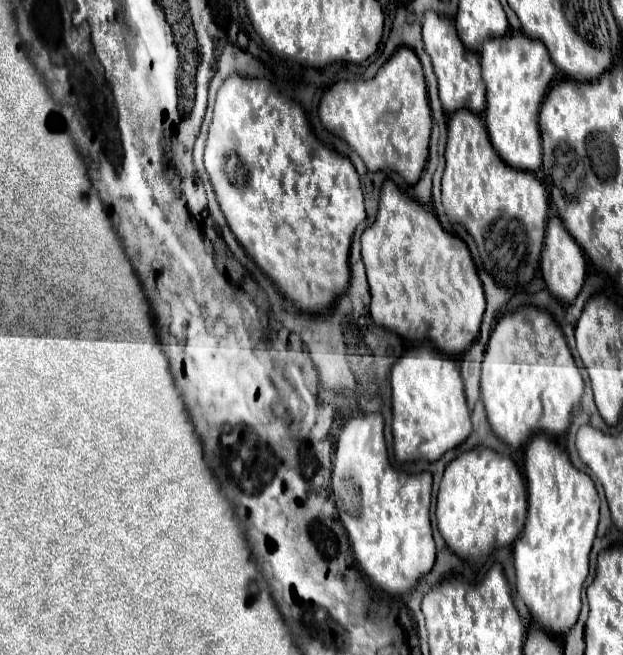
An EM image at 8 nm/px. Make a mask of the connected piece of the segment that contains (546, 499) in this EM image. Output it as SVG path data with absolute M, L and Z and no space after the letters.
M534 437L526 447L526 485L528 485L528 517L520 537L514 543L516 595L524 601L532 619L554 635L566 635L580 615L580 593L588 575L588 555L596 537L600 497L588 475L578 471L568 455L548 437Z

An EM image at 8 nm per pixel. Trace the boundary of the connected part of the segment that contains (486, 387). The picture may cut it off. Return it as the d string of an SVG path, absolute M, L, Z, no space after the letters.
M536 307L506 313L490 333L482 361L480 391L488 423L510 449L520 449L530 435L562 435L580 409L584 379L554 319Z

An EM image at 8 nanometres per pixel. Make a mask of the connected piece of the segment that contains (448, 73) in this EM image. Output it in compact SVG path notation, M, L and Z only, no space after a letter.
M428 11L424 15L424 23L422 23L422 39L424 39L426 51L432 59L434 73L438 77L438 91L440 91L440 101L442 101L444 111L454 113L458 109L470 109L474 113L482 113L482 109L486 105L486 97L484 97L478 55L474 51L468 51L462 45L462 41L458 41L458 33L454 33L454 21Z

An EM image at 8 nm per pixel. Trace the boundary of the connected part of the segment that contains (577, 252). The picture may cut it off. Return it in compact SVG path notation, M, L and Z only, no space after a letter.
M552 215L546 225L546 241L544 241L544 249L542 249L540 269L542 269L546 287L554 299L558 299L560 303L566 303L566 305L576 299L576 295L582 289L584 277L586 277L586 257L584 257L582 249L578 247L578 243L574 241L574 237L570 237L570 233L566 233L566 227L562 225L562 221L558 221L556 215Z

